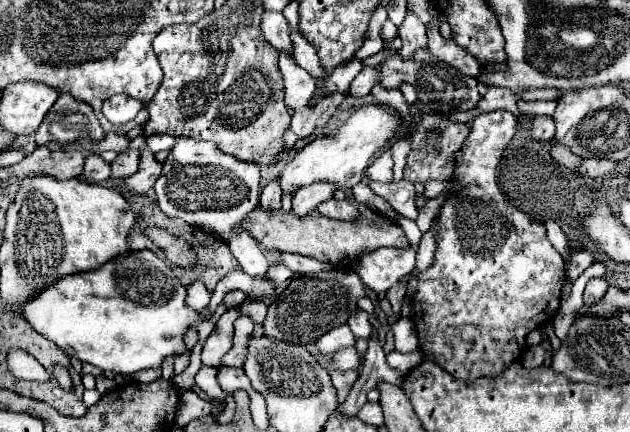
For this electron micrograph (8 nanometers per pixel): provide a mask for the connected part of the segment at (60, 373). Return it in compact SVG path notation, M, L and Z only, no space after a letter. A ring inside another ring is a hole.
M56 365L53 370L53 376L64 390L72 390L72 379L66 367Z

